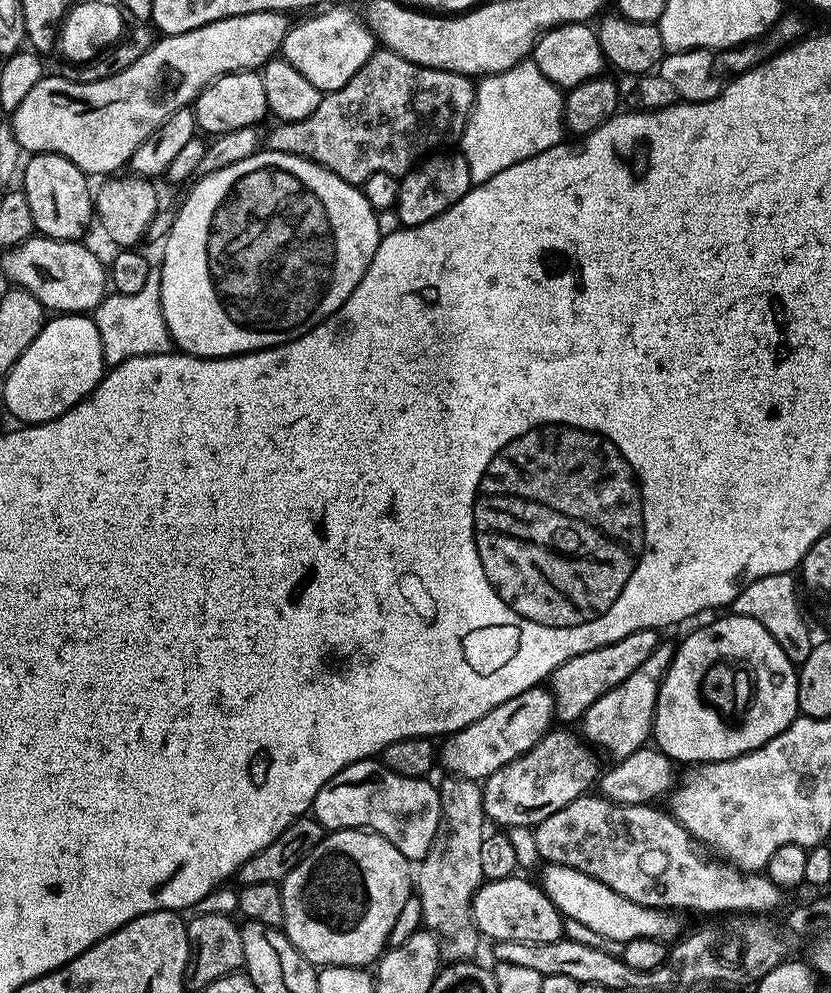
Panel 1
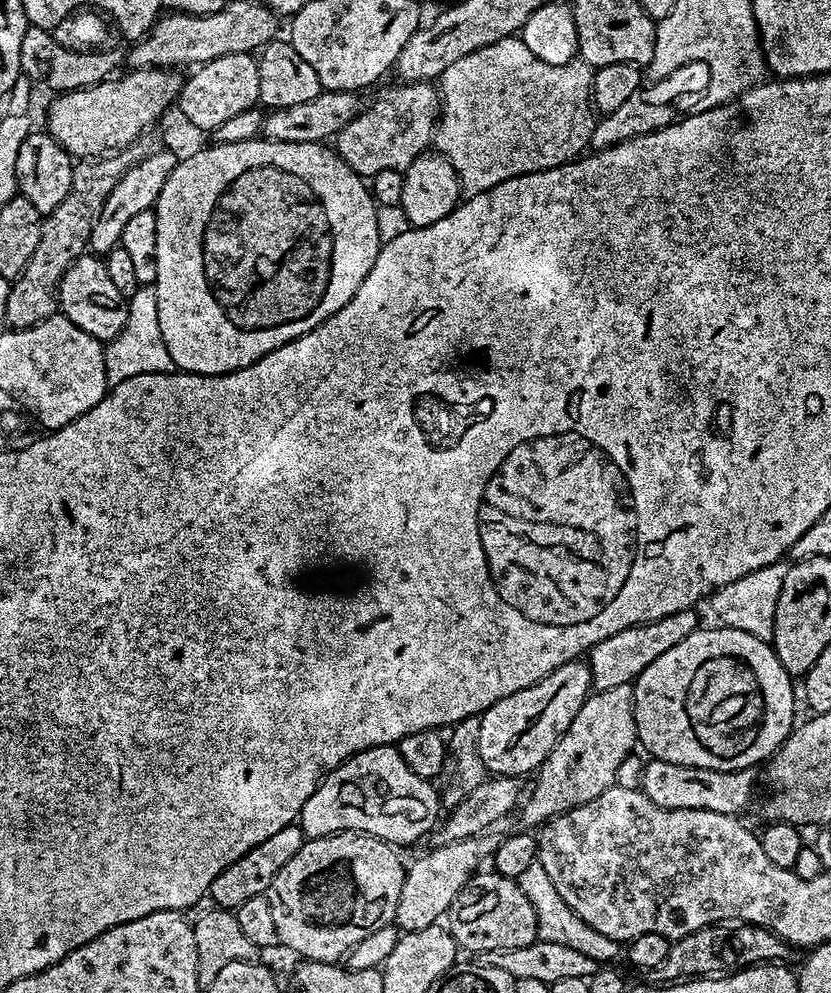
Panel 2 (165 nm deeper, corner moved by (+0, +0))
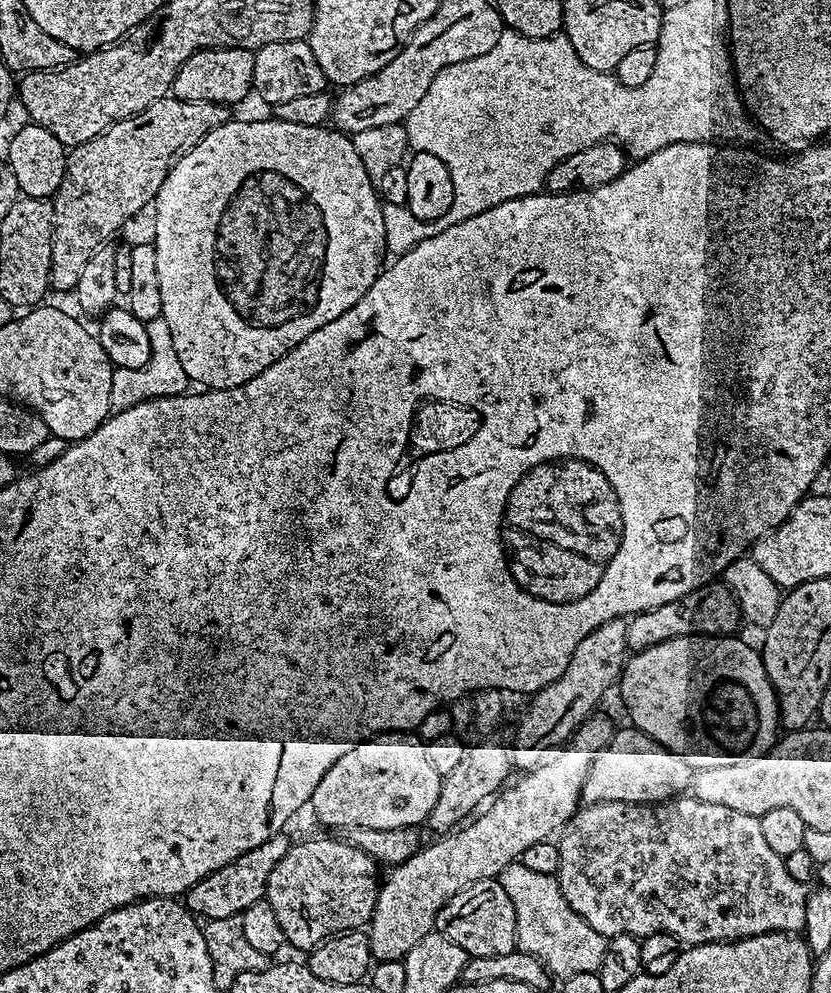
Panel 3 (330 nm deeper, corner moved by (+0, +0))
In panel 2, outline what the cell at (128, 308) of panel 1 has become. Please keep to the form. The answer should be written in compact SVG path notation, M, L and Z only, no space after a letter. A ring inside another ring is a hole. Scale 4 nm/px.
M142 286L132 296L127 297L128 313L122 330L103 345L104 369L109 385L126 382L126 378L138 378L138 374L158 374L173 371L170 350L162 342L162 329L158 326L158 298L152 286Z

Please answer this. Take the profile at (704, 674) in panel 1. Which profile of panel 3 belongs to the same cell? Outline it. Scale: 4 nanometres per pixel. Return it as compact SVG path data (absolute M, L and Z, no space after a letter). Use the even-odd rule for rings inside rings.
M725 634L722 636L679 636L678 638L674 638L673 640L658 642L658 646L650 646L646 650L642 650L641 652L629 655L624 665L624 670L620 673L620 678L618 681L618 692L620 688L620 700L622 703L624 703L624 708L626 711L628 711L629 718L632 719L629 720L631 727L635 728L637 732L643 732L644 735L649 736L659 747L665 748L668 752L673 752L678 756L683 756L689 769L695 770L698 768L709 768L710 766L735 766L738 762L744 761L745 758L754 758L755 756L761 756L763 752L769 751L774 741L777 739L778 709L776 706L776 691L772 687L772 684L768 681L768 675L766 674L766 670L764 669L764 661L762 659L761 653L757 651L757 649L755 652L755 650L752 649L746 641L735 640L736 638L737 637L732 634Z

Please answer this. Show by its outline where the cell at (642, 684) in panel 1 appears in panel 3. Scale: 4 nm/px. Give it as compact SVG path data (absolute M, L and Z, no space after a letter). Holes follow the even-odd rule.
M600 715L589 716L567 743L547 757L545 764L532 766L537 768L530 769L521 780L513 779L479 815L459 830L433 839L436 840L433 844L425 843L409 860L387 873L388 881L385 879L380 885L376 909L367 929L373 961L403 960L414 942L435 929L439 911L456 894L479 880L499 878L506 866L519 861L526 846L534 846L534 842L559 833L581 807L580 791L594 758L612 743L614 727Z

